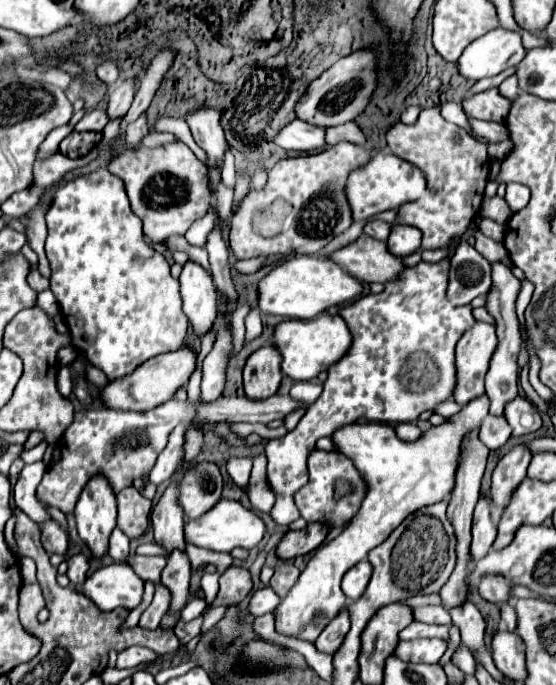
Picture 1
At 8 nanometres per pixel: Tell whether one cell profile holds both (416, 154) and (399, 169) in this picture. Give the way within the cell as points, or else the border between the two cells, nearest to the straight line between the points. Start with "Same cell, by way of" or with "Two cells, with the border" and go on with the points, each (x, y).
Two cells, with the border (387, 150), (393, 152), (395, 156), (407, 160), (413, 166), (420, 168), (425, 173), (427, 182)

